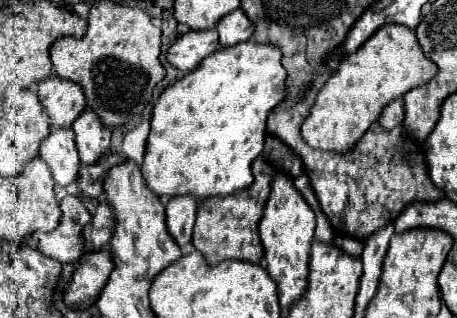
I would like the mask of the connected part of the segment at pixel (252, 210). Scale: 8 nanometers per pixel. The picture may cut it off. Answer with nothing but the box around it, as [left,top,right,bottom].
[192,156,274,266]

